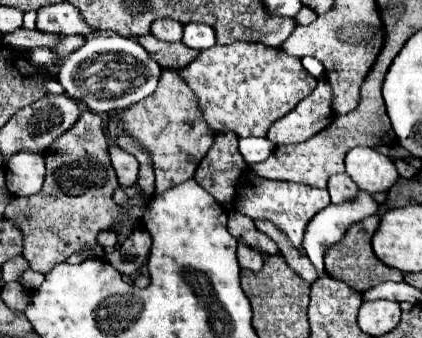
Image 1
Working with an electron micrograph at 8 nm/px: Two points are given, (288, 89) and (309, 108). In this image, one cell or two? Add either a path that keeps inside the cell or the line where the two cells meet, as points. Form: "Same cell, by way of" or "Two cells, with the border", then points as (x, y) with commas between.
Two cells, with the border (266, 137), (271, 124), (279, 120), (279, 118), (283, 118), (285, 114), (291, 113), (299, 102), (302, 102), (315, 90), (318, 81)

